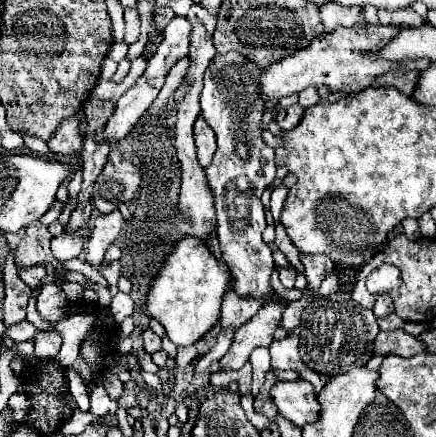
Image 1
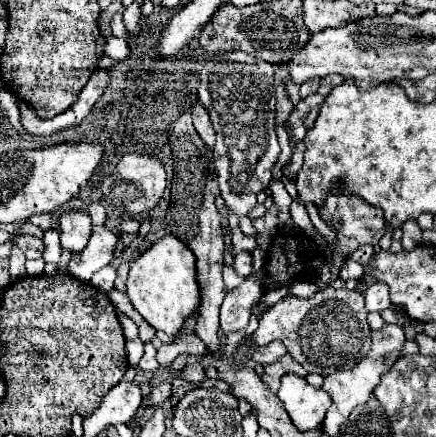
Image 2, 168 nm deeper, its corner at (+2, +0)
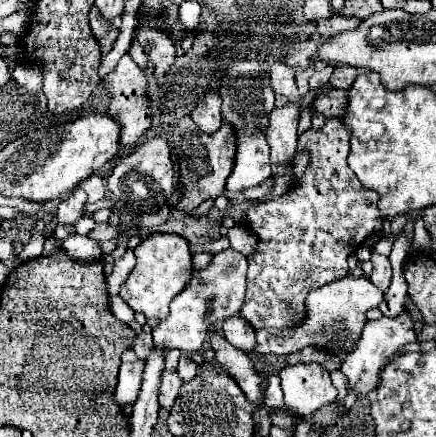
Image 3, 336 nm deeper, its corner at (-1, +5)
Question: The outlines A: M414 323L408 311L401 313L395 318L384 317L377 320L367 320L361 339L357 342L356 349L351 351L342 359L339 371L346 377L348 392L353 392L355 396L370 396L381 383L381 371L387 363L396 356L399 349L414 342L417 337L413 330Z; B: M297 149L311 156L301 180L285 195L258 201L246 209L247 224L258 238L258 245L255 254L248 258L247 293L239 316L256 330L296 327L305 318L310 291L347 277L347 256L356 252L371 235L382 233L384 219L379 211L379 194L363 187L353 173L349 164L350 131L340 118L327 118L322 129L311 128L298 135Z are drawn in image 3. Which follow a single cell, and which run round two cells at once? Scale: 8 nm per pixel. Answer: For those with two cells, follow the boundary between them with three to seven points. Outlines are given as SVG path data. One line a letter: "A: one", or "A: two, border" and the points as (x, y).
A: one
B: one

